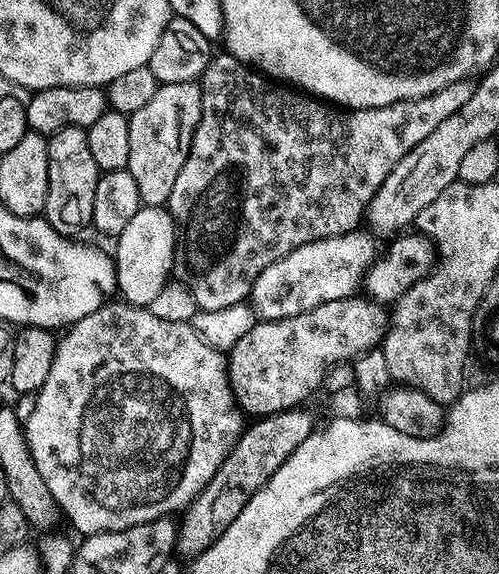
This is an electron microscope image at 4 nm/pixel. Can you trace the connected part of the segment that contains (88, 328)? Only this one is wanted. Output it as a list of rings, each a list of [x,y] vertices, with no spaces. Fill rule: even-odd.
[[[104,302],[97,310],[93,310],[93,314],[81,318],[78,327],[71,326],[66,329],[67,337],[64,340],[62,337],[58,341],[55,361],[49,370],[49,378],[45,378],[45,386],[34,397],[35,409],[32,410],[31,417],[26,417],[25,420],[27,445],[33,454],[33,462],[37,462],[37,470],[41,470],[41,478],[45,478],[45,486],[49,486],[49,494],[53,494],[58,504],[65,504],[65,510],[69,510],[67,516],[75,518],[74,522],[77,522],[77,526],[81,526],[81,534],[84,537],[96,536],[99,532],[125,530],[173,514],[177,508],[186,509],[187,505],[199,495],[200,490],[210,482],[213,474],[217,474],[219,464],[225,462],[225,458],[231,453],[231,447],[235,445],[235,441],[239,439],[245,427],[244,417],[237,409],[235,396],[231,393],[231,383],[227,378],[227,364],[224,353],[220,349],[206,344],[194,330],[189,330],[187,324],[161,322],[161,318],[151,313],[150,307],[135,307],[126,302],[118,303]],[[117,440],[139,442],[141,448],[145,446],[143,448],[145,458],[151,458],[151,460],[145,460],[143,474],[137,476],[131,484],[119,484],[121,488],[113,490],[113,486],[117,488],[117,482],[115,484],[109,482],[109,472],[99,472],[97,476],[95,470],[97,470],[97,464],[99,464],[99,470],[103,470],[105,462],[109,462],[105,452],[109,452],[109,442],[117,442]]]

